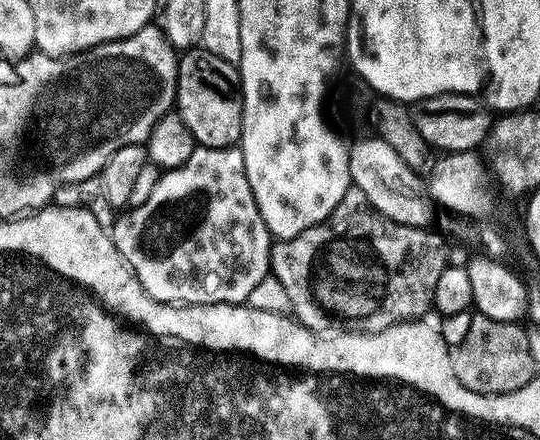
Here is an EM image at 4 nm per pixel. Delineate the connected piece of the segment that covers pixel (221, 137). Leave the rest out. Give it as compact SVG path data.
M191 48L178 59L178 83L176 84L176 112L188 124L188 132L192 132L198 146L208 148L228 148L238 146L242 140L242 78L238 75L238 67L228 60L220 60L220 56L212 56L212 52L201 48Z

